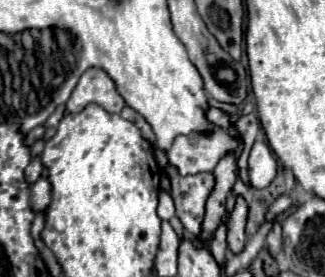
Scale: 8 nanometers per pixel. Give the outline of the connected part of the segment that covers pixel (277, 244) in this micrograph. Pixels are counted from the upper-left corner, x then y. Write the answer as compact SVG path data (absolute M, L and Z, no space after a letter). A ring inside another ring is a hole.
M275 221L269 235L267 235L267 247L271 255L277 255L281 251L281 221Z

